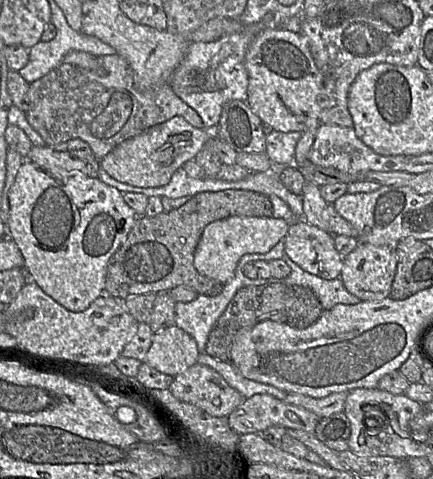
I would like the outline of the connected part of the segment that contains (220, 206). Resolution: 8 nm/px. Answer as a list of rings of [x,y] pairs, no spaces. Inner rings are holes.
[[[227,189],[216,192],[205,191],[195,194],[177,209],[163,211],[156,216],[139,216],[123,243],[108,262],[105,293],[125,300],[129,296],[147,293],[167,293],[177,286],[186,286],[199,295],[217,296],[224,284],[201,275],[194,267],[194,253],[204,228],[211,222],[230,216],[272,217],[272,203],[268,196],[243,189]]]

